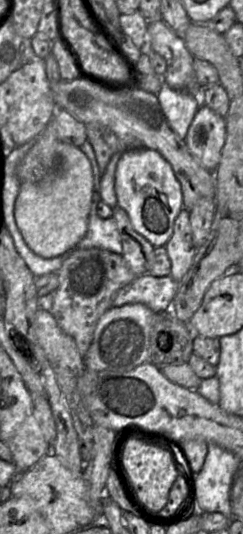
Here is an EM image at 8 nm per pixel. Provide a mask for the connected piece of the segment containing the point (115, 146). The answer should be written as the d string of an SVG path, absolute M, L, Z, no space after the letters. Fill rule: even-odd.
M78 77L72 81L61 79L51 85L51 90L56 108L68 111L85 125L87 140L93 147L101 175L115 153L148 148L158 151L172 166L181 184L184 208L188 211L201 198L215 198L214 172L203 167L188 150L186 141L171 129L157 95L141 88L111 92Z

